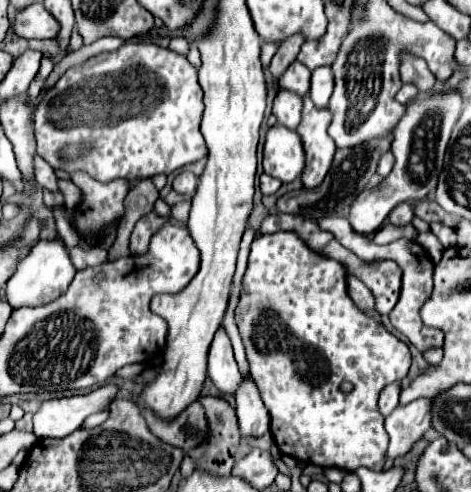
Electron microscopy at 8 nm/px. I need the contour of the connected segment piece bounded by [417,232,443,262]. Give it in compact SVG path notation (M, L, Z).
M425 232L425 234L419 234L417 236L417 242L429 252L429 256L431 256L431 260L433 262L437 262L437 260L441 260L441 254L443 254L443 246L441 246L441 242L435 238L435 234L433 232Z

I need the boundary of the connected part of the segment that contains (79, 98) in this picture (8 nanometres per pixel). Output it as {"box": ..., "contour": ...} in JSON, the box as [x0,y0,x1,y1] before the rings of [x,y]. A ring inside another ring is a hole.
{"box":[35,42,207,182],"contour":[[[125,42],[115,52],[101,52],[79,66],[67,68],[55,86],[39,96],[35,108],[37,154],[55,170],[87,172],[99,182],[171,174],[173,170],[197,162],[207,154],[205,140],[199,132],[201,114],[203,90],[197,82],[195,66],[191,66],[185,56],[153,42]],[[73,142],[91,142],[93,152],[75,162],[61,160],[59,150]]]}

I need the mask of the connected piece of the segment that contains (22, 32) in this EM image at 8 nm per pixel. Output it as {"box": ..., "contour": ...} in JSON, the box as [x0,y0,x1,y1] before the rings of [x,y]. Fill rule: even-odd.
{"box":[13,4,59,40],"contour":[[[31,4],[29,8],[23,8],[21,12],[17,12],[13,30],[23,38],[45,40],[45,38],[57,36],[59,24],[57,20],[53,20],[53,16],[45,10],[43,4]]]}

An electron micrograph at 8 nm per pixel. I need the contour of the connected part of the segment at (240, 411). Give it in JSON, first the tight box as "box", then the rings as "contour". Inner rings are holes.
{"box":[237,378,269,438],"contour":[[[243,378],[237,390],[237,420],[243,438],[259,438],[269,432],[269,412],[253,380]]]}

